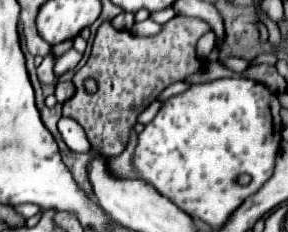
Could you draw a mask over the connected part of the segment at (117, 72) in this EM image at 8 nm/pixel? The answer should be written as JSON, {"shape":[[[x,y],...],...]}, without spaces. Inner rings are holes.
{"shape":[[[176,16],[168,20],[156,36],[142,38],[126,30],[116,30],[110,22],[104,22],[96,32],[88,62],[72,78],[76,94],[64,102],[64,116],[82,124],[94,152],[104,152],[106,156],[122,154],[138,116],[150,102],[170,84],[202,72],[202,62],[196,56],[196,42],[208,30],[204,20]],[[90,76],[98,82],[96,94],[86,94],[84,90],[82,82]]]}

